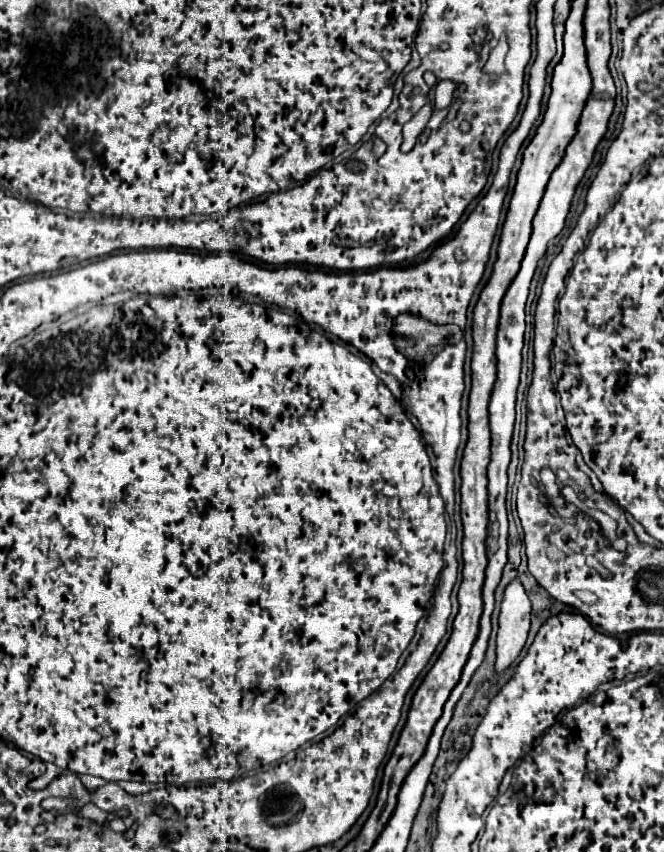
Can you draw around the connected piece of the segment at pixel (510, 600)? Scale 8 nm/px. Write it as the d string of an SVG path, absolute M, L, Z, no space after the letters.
M519 579L505 587L497 633L497 673L503 673L521 653L531 625L531 601Z

